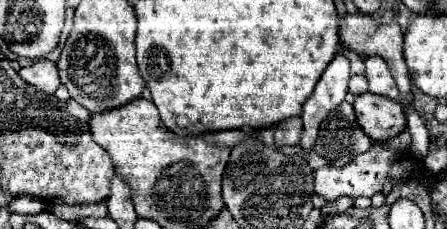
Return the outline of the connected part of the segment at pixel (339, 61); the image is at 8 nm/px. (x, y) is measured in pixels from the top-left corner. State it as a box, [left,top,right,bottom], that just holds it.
[299,54,351,148]

